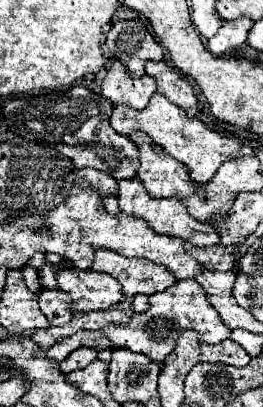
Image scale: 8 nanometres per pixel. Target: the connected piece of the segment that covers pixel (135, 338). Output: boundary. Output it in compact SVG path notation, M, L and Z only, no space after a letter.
M179 280L161 294L149 296L149 310L145 314L131 314L129 326L105 326L107 338L115 348L127 348L131 352L139 352L149 356L153 362L165 362L165 358L175 350L177 338L185 330L193 330L199 334L199 340L205 344L217 344L231 336L231 330L223 324L217 310L209 304L207 292L195 280Z

